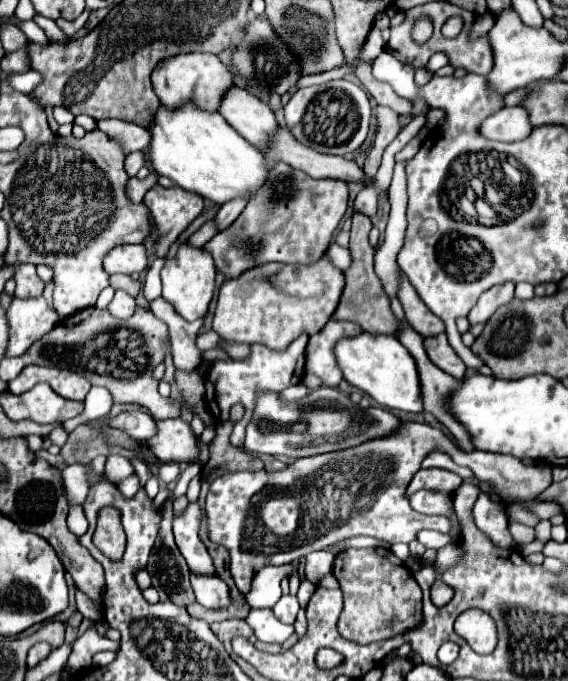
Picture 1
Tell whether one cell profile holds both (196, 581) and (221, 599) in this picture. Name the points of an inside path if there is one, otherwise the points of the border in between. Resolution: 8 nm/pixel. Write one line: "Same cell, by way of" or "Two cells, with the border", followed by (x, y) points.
Same cell, by way of (221, 592)

